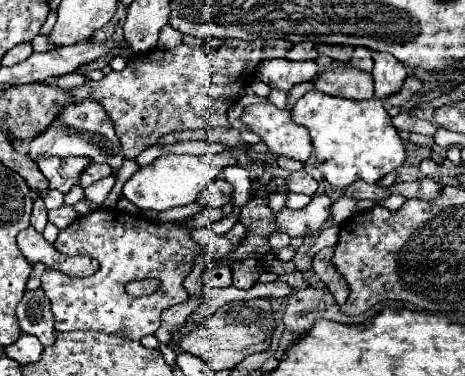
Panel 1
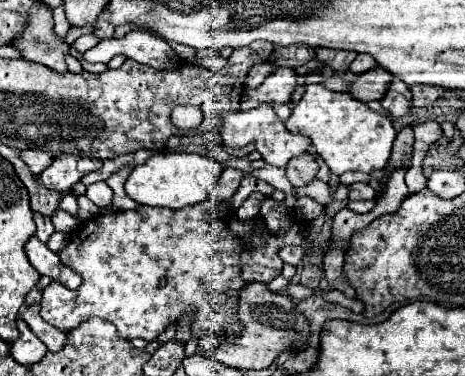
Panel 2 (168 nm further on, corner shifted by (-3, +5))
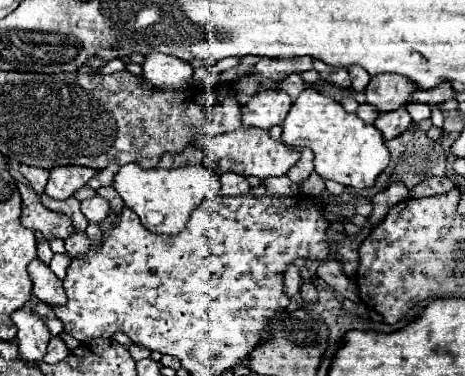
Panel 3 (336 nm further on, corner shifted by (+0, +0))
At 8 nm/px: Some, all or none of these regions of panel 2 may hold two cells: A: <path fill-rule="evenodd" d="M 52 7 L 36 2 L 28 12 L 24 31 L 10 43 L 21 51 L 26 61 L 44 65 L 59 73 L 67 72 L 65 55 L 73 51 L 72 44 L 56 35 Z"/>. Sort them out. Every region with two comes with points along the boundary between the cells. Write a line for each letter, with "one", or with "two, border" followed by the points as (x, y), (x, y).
A: one

